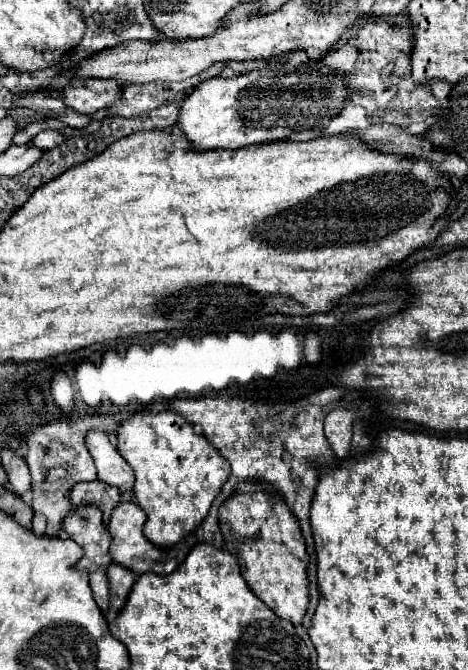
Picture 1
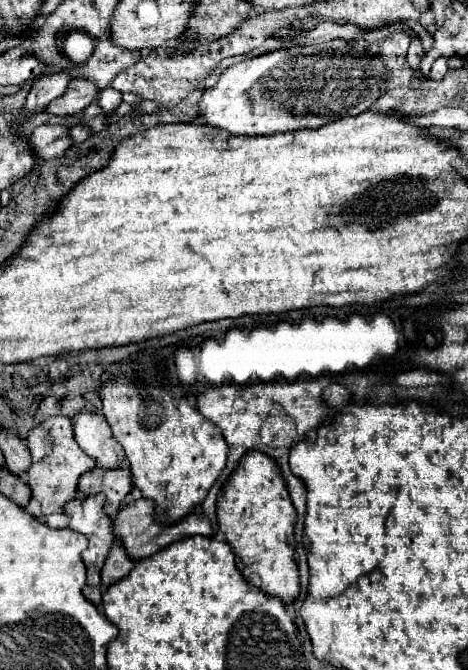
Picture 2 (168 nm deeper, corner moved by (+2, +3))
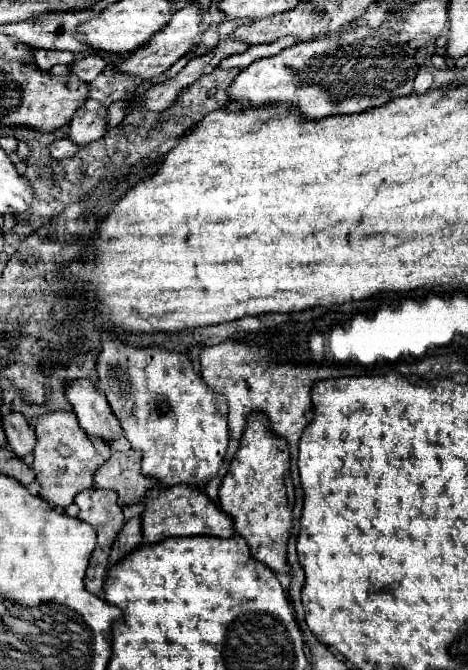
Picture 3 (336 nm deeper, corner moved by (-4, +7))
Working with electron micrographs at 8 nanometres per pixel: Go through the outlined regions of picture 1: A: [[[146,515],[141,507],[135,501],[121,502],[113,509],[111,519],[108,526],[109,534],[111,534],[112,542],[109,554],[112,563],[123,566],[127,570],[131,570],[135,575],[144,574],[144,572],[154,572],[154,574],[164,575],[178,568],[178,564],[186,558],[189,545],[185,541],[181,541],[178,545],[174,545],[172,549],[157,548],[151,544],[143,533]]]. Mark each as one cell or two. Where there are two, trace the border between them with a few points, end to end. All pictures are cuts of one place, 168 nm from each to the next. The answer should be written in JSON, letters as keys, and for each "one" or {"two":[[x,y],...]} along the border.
{"A":"one"}

